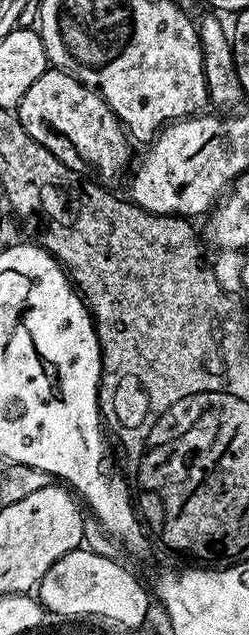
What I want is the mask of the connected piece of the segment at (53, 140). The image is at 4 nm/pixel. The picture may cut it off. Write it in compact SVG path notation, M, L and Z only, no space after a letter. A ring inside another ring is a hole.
M48 69L29 85L29 90L25 92L25 97L21 97L17 108L17 114L25 133L33 137L49 153L53 153L65 165L69 165L74 171L82 172L83 163L88 163L94 174L99 175L119 175L127 167L127 143L129 136L122 123L109 109L109 105L91 87L87 87L80 79L74 79L68 71L58 69Z

